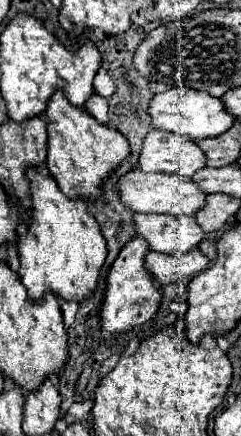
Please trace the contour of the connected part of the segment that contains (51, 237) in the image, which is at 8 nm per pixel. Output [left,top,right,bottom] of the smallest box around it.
[18,169,108,303]

